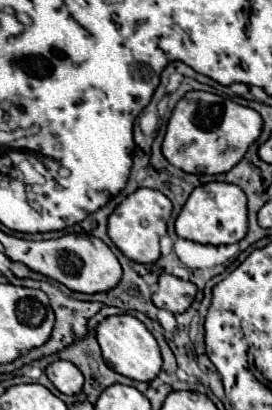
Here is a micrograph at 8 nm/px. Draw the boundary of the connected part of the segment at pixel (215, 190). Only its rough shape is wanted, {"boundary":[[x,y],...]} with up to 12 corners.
{"boundary":[[226,182],[194,188],[176,234],[200,244],[246,236],[246,194]]}

